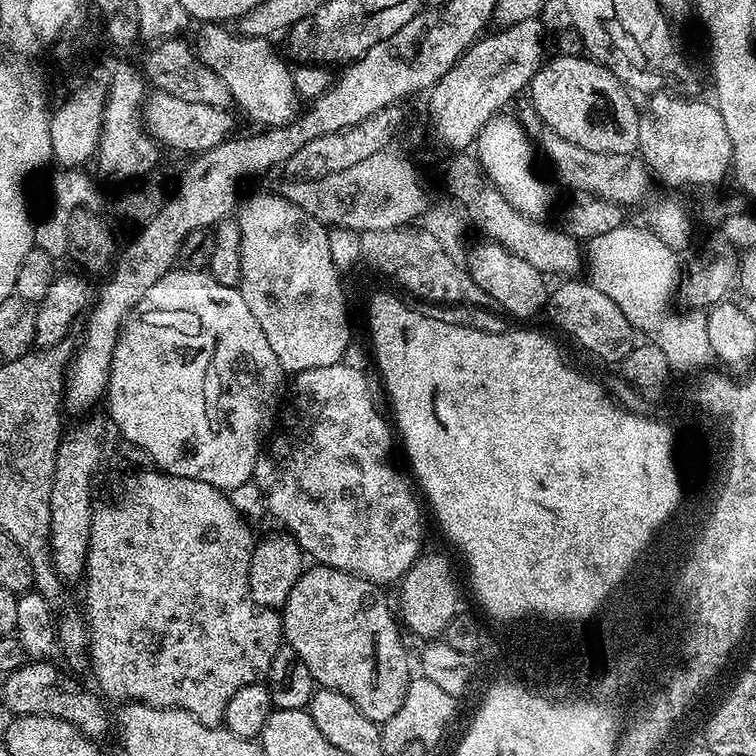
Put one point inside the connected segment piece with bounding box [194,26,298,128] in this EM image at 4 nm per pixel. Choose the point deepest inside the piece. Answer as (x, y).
(259, 83)

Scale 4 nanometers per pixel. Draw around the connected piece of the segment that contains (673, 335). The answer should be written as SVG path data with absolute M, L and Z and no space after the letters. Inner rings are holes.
M645 225L618 226L596 235L586 244L586 256L588 271L590 270L589 281L626 314L627 320L639 335L644 334L649 343L664 352L671 365L696 366L704 363L708 356L711 357L712 338L708 336L707 319L698 312L685 312L686 314L680 315L669 310L667 302L670 296L672 298L677 293L682 281L682 271L680 272L680 266L676 262L678 256Z

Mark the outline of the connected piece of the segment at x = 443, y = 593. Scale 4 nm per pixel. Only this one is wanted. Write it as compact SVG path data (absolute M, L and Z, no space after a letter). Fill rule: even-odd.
M421 554L398 584L398 589L400 588L398 612L402 617L403 627L407 631L409 628L414 635L421 636L424 642L432 642L443 637L447 633L449 622L458 614L456 576L452 573L451 562L444 556L428 555ZM402 615L404 615L404 620Z

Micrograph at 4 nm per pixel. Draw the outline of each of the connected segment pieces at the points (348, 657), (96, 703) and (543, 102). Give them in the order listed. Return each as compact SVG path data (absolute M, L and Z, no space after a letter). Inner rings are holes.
M312 566L300 575L298 582L294 582L294 590L290 590L282 609L283 639L287 647L293 648L298 658L306 662L317 685L350 698L350 702L354 702L354 706L358 706L366 718L377 722L389 720L398 714L398 706L402 706L408 693L410 679L408 652L400 637L401 625L394 615L393 605L391 608L387 598L380 592L383 591L377 585L353 572Z
M26 662L18 670L7 673L7 675L3 677L4 704L12 711L11 715L13 717L53 716L54 718L62 718L66 722L73 724L77 730L82 734L86 734L91 740L99 741L101 738L104 738L100 736L104 736L108 732L108 712L104 709L105 701L101 699L95 691L92 691L93 693L83 692L83 690L80 689L79 682L71 680L71 678L76 678L69 675L63 667L60 667L61 669L55 668L54 665L48 663L52 662Z
M557 55L555 59L549 59L540 72L534 74L530 85L530 104L536 109L541 125L566 142L590 150L595 156L631 157L640 146L640 112L628 108L627 98L620 96L625 95L626 89L619 78L591 58ZM600 116L604 116L604 120L600 120Z

